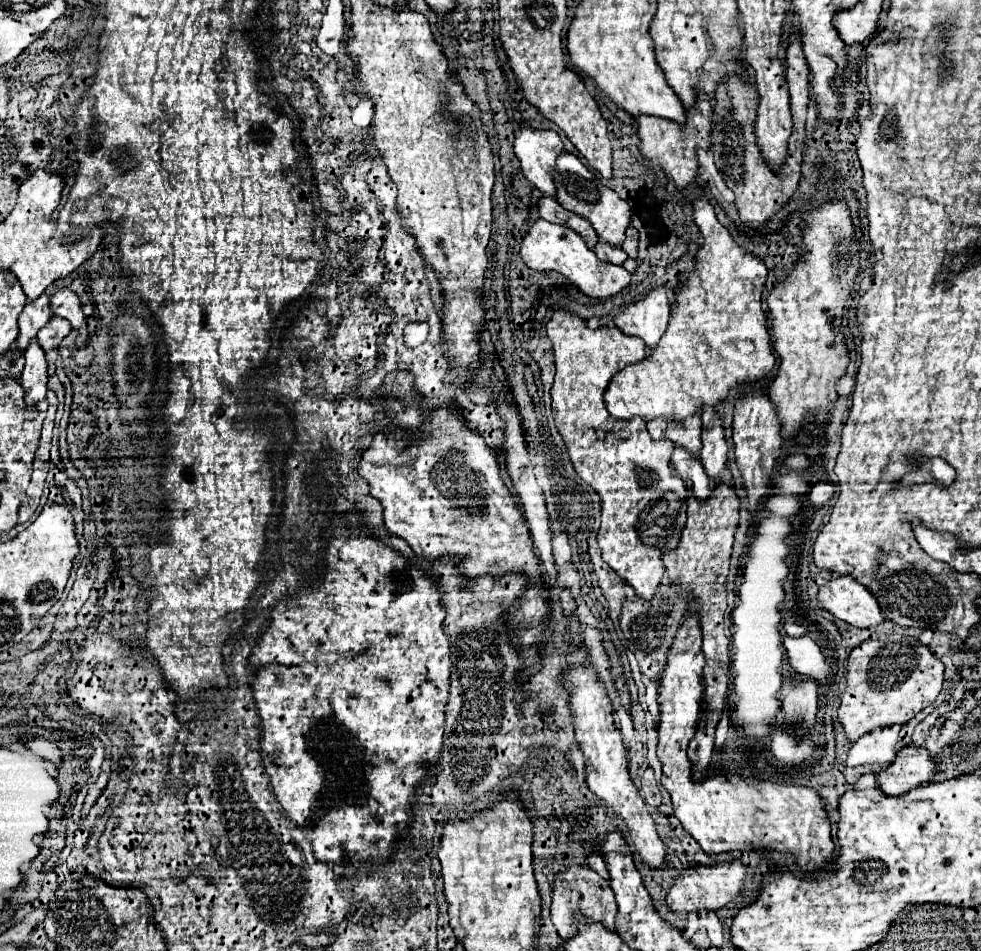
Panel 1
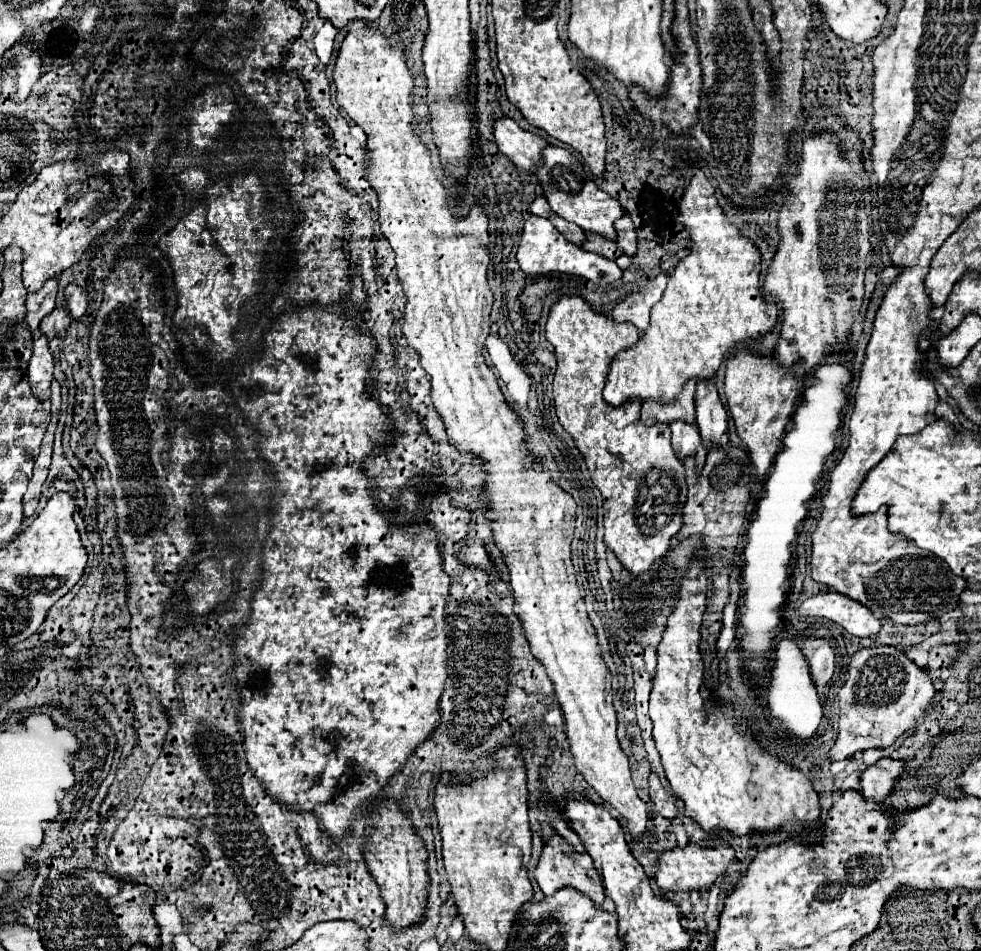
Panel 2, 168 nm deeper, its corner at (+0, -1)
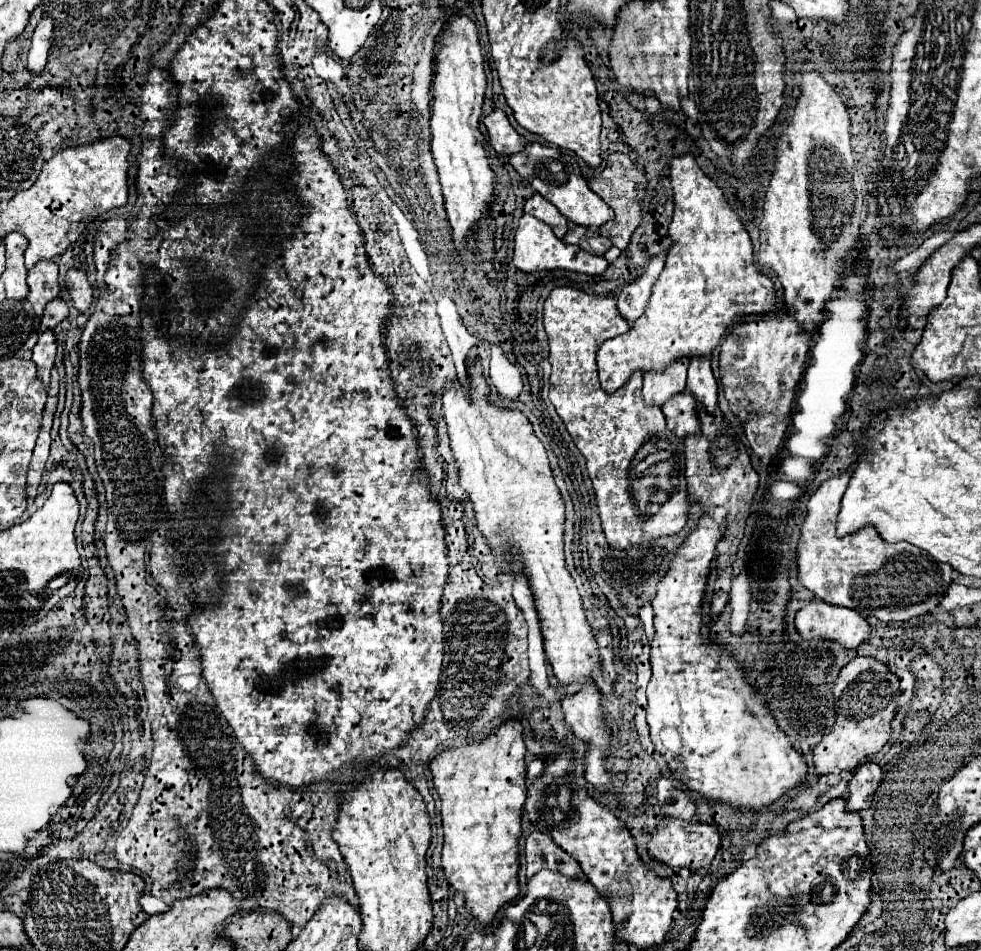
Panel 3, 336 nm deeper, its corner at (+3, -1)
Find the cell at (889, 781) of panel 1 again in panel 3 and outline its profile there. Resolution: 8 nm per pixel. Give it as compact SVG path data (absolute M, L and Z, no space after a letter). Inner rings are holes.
M875 763L859 765L847 785L847 791L849 791L847 809L849 811L869 809L873 793L877 789L877 785L881 783L881 779L883 779L883 771L879 765L875 765Z

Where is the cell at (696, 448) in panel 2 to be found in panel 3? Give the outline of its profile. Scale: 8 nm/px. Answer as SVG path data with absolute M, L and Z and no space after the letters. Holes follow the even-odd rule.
M685 391L671 397L663 405L663 413L669 423L669 431L673 431L677 437L685 435L695 435L699 431L699 421L697 421L697 401L693 395L687 395Z

